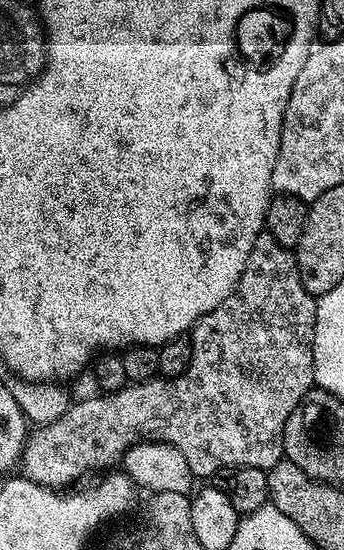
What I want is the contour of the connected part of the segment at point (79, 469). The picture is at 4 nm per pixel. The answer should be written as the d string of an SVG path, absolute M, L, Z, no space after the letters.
M269 233L259 235L258 240L254 242L252 253L246 262L244 273L240 277L238 286L234 288L233 293L223 303L216 305L216 309L212 309L212 313L200 317L189 332L188 338L191 346L190 364L185 373L177 375L174 379L155 377L153 379L146 379L142 383L127 382L126 386L122 387L119 391L95 393L96 395L92 396L91 399L82 399L79 403L78 400L71 402L66 412L59 419L51 423L41 424L37 429L29 432L27 441L22 447L22 457L20 460L21 474L25 478L39 483L42 487L66 489L71 485L77 484L79 481L85 480L87 478L85 475L89 471L102 473L107 469L113 468L115 465L121 464L123 453L133 443L139 442L139 440L170 443L176 449L180 449L180 453L184 453L184 461L188 461L188 469L191 476L198 478L199 475L202 481L209 480L220 469L225 467L259 467L264 472L269 471L272 465L276 465L284 458L282 434L292 409L296 409L296 405L300 405L302 398L315 386L314 326L316 325L317 308L318 304L315 296L307 293L300 281L298 260L295 252L289 247L281 247Z

